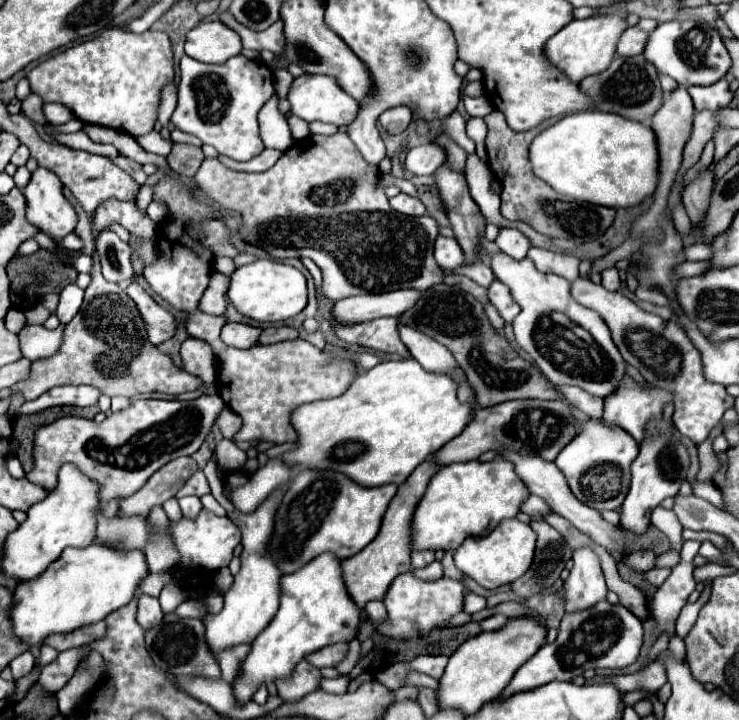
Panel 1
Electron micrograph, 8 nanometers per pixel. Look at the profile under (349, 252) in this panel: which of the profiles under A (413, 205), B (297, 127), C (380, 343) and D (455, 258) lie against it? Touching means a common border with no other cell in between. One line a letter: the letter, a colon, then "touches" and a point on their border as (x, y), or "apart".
A: touches (403, 213)
B: touches (302, 138)
C: touches (327, 296)
D: touches (433, 253)

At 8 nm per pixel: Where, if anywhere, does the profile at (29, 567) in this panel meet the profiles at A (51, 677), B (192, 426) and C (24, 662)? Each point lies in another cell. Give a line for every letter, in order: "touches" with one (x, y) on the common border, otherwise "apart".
A: apart
B: touches (81, 472)
C: apart

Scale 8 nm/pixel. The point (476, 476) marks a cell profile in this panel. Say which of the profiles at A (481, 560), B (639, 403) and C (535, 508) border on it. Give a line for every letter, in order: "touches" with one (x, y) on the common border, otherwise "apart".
A: touches (485, 533)
B: apart
C: touches (524, 502)

